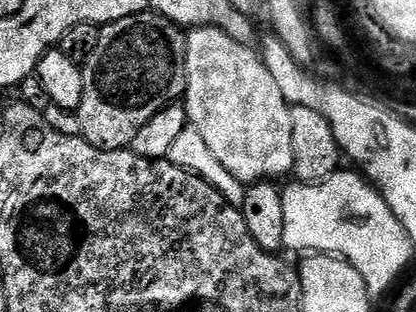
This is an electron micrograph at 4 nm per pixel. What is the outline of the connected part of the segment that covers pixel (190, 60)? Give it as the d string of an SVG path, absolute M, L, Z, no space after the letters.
M196 27L188 30L185 35L185 91L187 87L185 106L190 126L195 127L197 133L201 133L201 137L205 137L205 145L209 145L213 157L217 157L217 161L221 161L221 165L225 165L225 169L229 169L229 173L233 173L233 177L237 177L239 182L244 185L260 181L279 181L282 175L290 176L295 170L293 143L291 141L291 107L285 101L285 97L281 97L281 89L277 89L277 81L273 81L273 73L269 73L269 69L263 63L262 58L256 52L254 55L250 51L251 49L248 44L238 43L220 27Z

